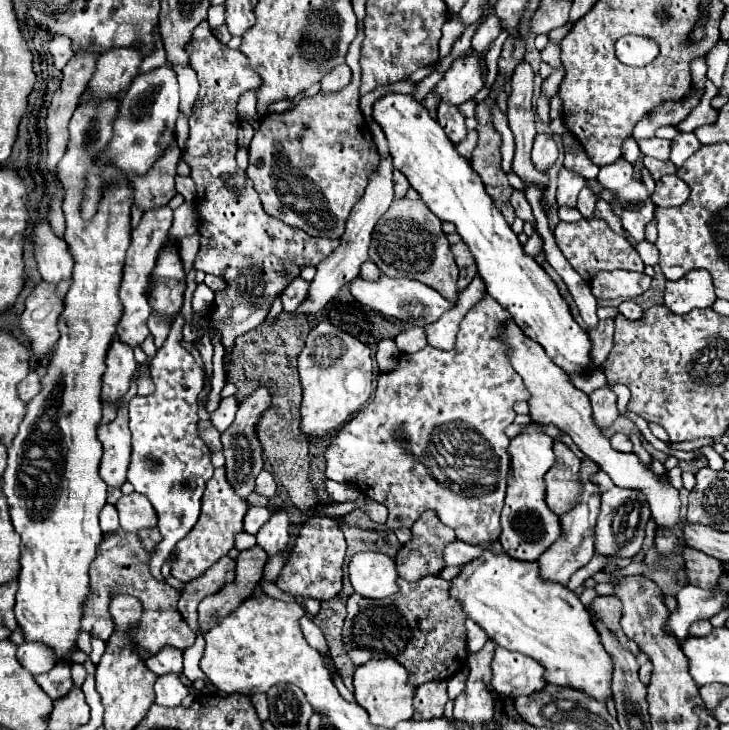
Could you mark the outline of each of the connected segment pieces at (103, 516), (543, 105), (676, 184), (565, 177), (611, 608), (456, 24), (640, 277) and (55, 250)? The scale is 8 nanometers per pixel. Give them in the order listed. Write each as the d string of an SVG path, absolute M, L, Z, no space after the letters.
M105 504L99 512L99 522L101 522L101 530L103 532L113 532L119 528L119 518L117 518L117 510L113 504Z
M539 96L537 106L535 106L535 114L537 114L537 118L539 118L543 124L549 124L549 122L551 122L551 118L549 118L549 100L547 100L547 98Z
M665 176L655 188L653 204L657 206L681 206L689 198L689 186L679 176Z
M561 168L559 170L559 186L557 186L557 204L575 208L577 206L577 194L585 188L585 180L581 174Z
M597 596L593 602L591 602L591 610L593 610L593 616L597 620L601 620L609 630L611 634L619 640L619 644L623 648L627 648L631 654L639 654L639 648L633 640L625 638L621 626L619 626L619 618L621 618L621 602L617 602L615 596Z
M451 14L447 18L447 22L443 24L443 38L439 42L439 52L441 52L441 58L445 58L449 52L451 52L451 46L453 42L463 34L463 24L459 20L457 14Z
M627 270L601 272L591 282L595 298L637 298L651 284L651 276Z
M47 220L37 222L35 232L35 258L37 258L37 268L43 276L45 282L57 284L61 280L69 280L73 272L73 258L69 254L69 248L65 240L57 238L49 226Z

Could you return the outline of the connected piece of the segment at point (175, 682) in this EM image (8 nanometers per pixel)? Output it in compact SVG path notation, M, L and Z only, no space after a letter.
M177 674L159 676L155 682L155 702L161 706L177 706L187 696L187 688L181 684Z

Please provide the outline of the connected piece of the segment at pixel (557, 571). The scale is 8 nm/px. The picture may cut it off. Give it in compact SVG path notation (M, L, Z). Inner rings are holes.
M583 456L581 460L581 470L579 470L579 480L581 480L581 492L577 502L571 506L569 512L565 512L561 516L561 528L563 528L563 538L561 542L555 542L549 550L545 550L545 554L541 554L541 558L537 560L541 566L541 576L553 582L561 582L567 584L569 576L573 572L577 572L579 568L583 568L595 554L595 538L593 538L593 526L597 522L599 516L599 506L601 506L601 490L599 486L591 480L591 476L595 476L599 472L597 462L593 462L589 456Z

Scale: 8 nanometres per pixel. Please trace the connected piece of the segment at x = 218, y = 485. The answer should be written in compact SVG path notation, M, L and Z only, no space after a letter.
M215 468L213 478L205 486L203 508L197 524L175 546L175 552L171 556L171 574L181 582L187 582L209 570L221 556L225 556L233 548L235 534L243 530L245 512L247 512L247 502L241 500L225 480L225 468Z

